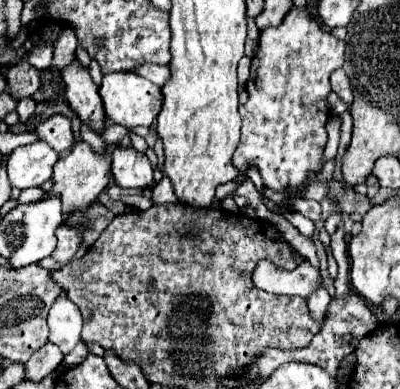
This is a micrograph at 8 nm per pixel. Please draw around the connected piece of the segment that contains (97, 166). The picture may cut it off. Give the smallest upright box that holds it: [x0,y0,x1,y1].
[42,142,118,216]

